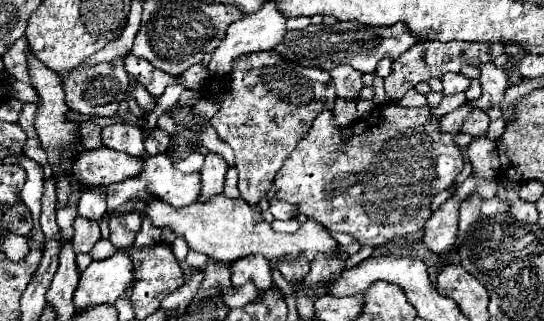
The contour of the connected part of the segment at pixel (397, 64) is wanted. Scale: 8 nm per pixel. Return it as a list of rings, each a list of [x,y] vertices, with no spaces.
[[[420,41],[412,49],[400,55],[394,61],[392,73],[384,79],[386,101],[398,101],[404,97],[408,89],[412,89],[420,81],[430,81],[432,77],[444,77],[450,71],[460,71],[464,65],[484,65],[494,61],[498,55],[504,53],[502,43],[466,43],[466,41]]]

